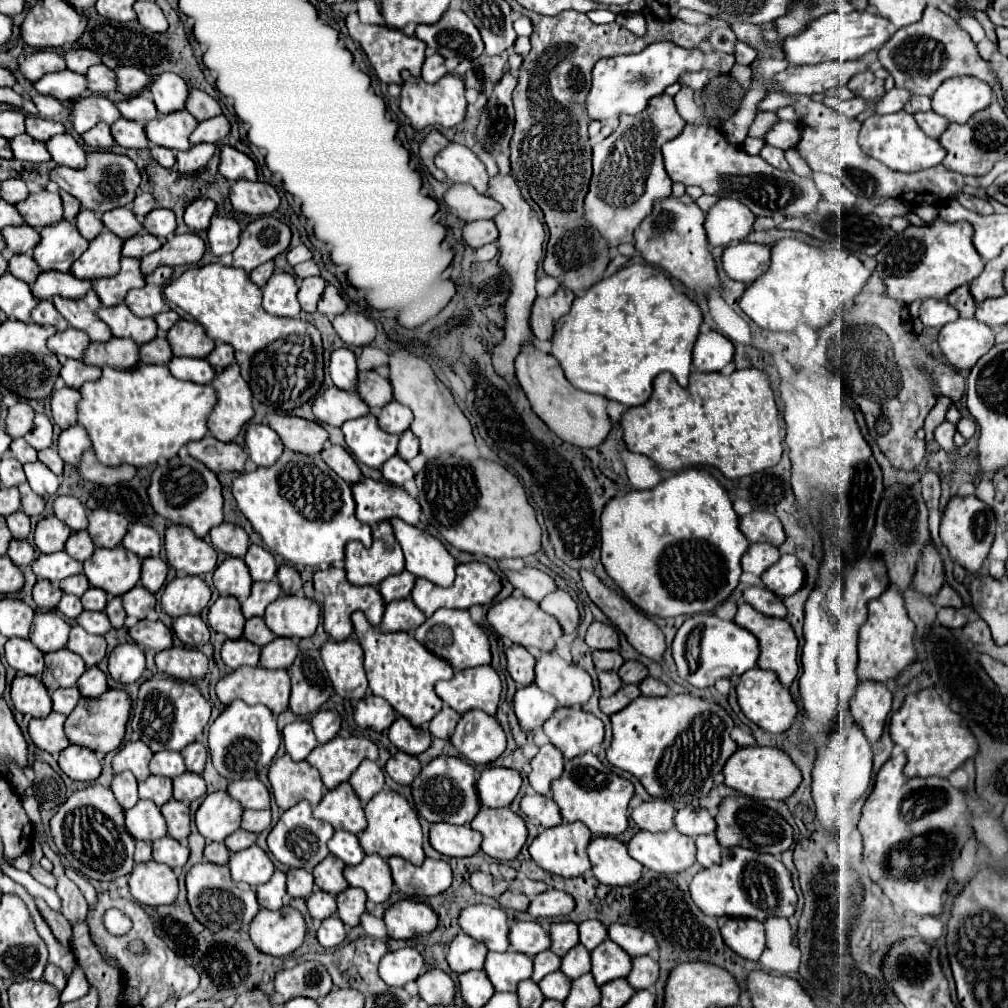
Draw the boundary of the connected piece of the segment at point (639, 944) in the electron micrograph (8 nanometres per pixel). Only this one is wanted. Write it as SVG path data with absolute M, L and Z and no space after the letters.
M611 924L607 928L609 938L619 944L629 956L643 956L651 954L657 950L657 942L649 932L643 932L633 926L623 926L623 924Z

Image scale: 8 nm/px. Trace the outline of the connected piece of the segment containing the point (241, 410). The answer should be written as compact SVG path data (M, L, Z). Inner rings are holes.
M231 364L225 372L217 372L211 386L217 392L217 402L207 418L207 428L217 440L231 442L253 418L251 390L241 378L237 364Z

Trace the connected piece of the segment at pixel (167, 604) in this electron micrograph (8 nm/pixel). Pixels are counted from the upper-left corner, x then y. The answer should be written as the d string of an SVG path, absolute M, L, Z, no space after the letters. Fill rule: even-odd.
M183 576L171 580L161 596L161 608L171 616L179 618L183 614L201 614L209 604L211 590L199 576Z

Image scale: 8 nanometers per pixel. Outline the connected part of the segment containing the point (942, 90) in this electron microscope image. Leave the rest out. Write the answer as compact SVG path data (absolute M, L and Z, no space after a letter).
M959 76L943 82L933 94L933 110L949 122L967 122L975 112L991 104L991 86L975 76Z

